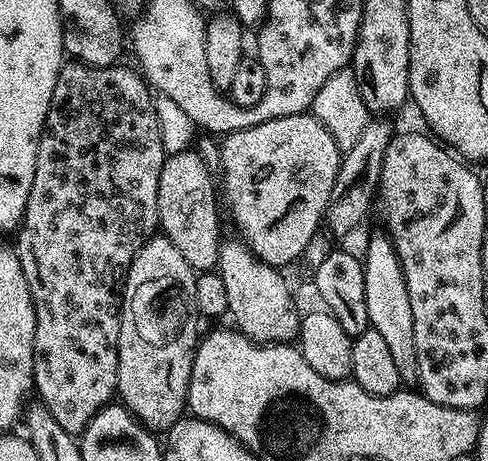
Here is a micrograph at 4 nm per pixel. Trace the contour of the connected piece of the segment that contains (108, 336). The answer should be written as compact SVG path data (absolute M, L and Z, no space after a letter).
M78 62L64 63L59 70L57 86L53 86L53 98L49 106L47 124L39 139L37 166L33 174L33 186L29 190L27 208L23 211L23 223L18 229L17 251L21 270L29 282L29 294L33 298L37 326L35 327L35 386L38 399L47 407L49 414L57 418L61 430L72 434L82 434L102 408L112 403L117 396L117 354L119 353L119 309L123 295L123 280L137 250L159 228L157 214L157 182L161 178L161 166L165 153L161 146L161 130L157 126L157 114L152 89L146 79L134 67L94 68L91 64Z

